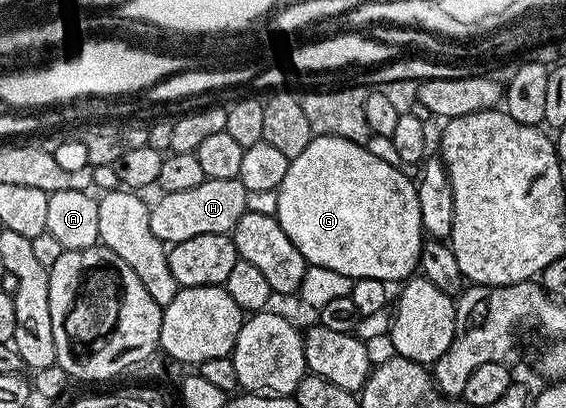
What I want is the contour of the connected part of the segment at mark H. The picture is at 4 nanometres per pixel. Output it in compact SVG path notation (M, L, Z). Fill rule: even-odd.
M206 179L199 183L199 187L161 193L158 198L149 210L151 231L155 231L157 238L166 243L191 239L194 235L232 234L235 223L239 223L249 203L249 194L240 179Z

